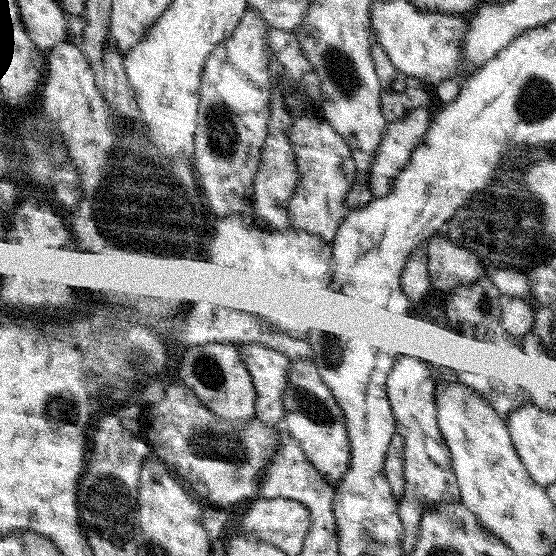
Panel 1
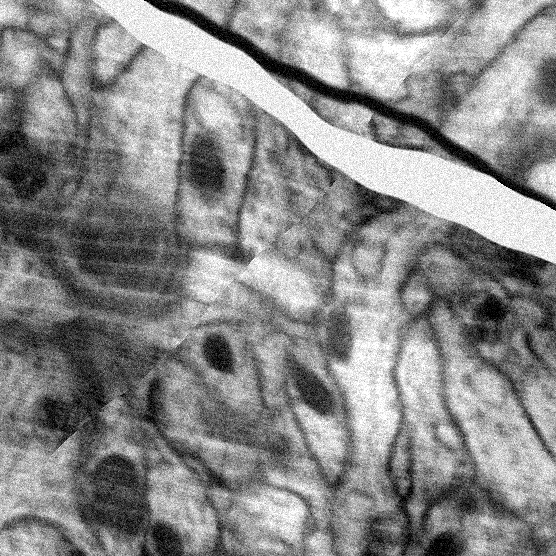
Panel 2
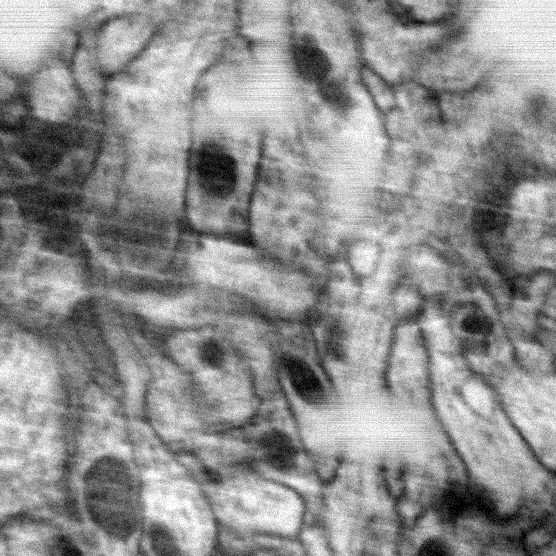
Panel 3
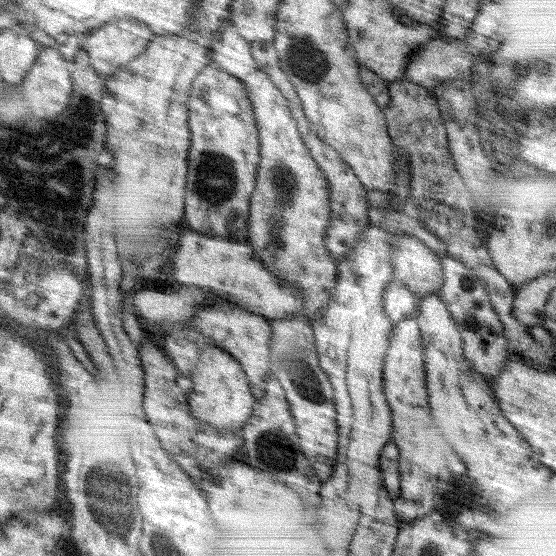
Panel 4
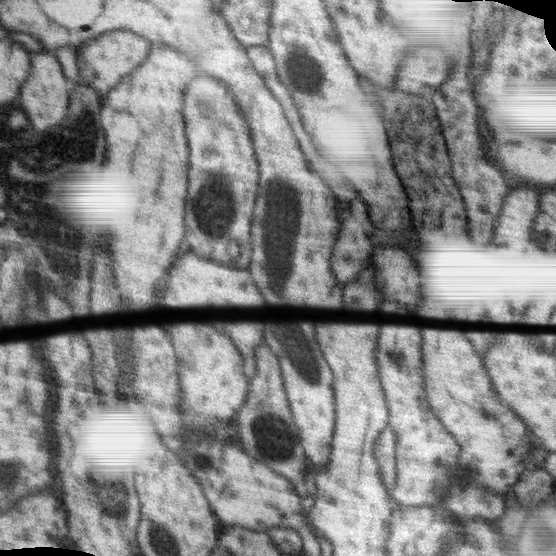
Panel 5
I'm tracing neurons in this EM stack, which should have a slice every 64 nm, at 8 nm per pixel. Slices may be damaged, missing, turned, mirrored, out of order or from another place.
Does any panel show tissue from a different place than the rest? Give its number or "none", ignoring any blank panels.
none

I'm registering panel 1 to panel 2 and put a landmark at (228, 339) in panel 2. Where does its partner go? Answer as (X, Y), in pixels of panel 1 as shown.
(218, 359)

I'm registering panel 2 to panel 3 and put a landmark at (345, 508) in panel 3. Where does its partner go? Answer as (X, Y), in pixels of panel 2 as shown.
(348, 511)

